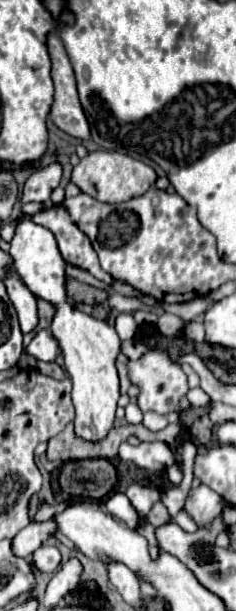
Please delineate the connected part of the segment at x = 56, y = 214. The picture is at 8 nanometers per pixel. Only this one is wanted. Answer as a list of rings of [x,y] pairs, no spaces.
[[[63,207],[43,209],[41,213],[37,213],[33,217],[33,221],[47,227],[55,235],[59,251],[67,263],[87,269],[93,277],[97,277],[109,285],[115,283],[115,279],[107,271],[101,269],[101,265],[97,261],[97,253],[93,251],[87,235],[81,233],[79,227],[69,221],[69,215]]]

